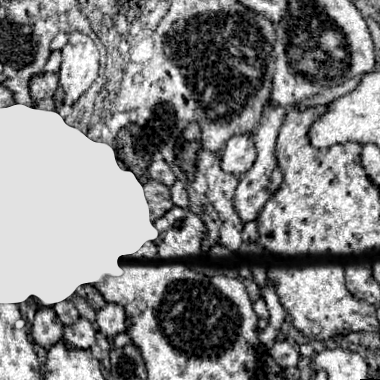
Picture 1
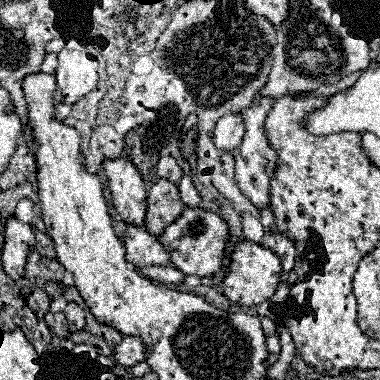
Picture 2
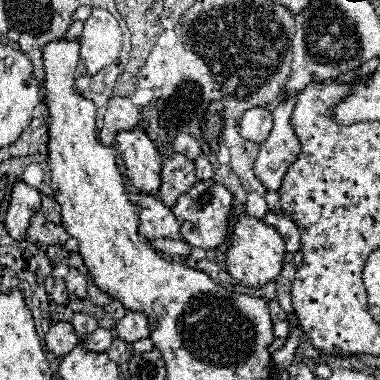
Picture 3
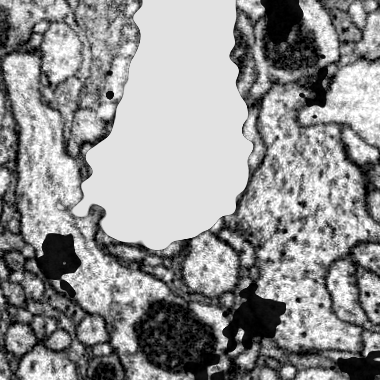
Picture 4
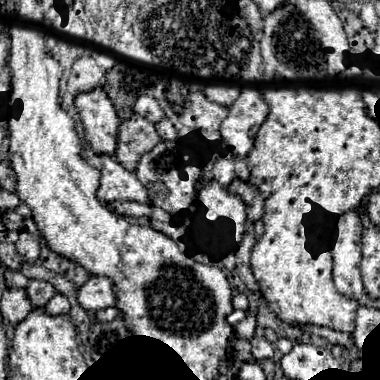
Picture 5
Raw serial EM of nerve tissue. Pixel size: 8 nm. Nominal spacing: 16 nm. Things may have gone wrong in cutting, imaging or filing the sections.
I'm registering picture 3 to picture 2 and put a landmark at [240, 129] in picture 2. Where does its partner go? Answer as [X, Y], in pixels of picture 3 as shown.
[268, 123]

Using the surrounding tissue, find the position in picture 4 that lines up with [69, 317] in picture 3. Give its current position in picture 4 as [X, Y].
[27, 319]

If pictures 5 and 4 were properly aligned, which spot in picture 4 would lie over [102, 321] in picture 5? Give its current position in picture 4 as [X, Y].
[100, 356]

